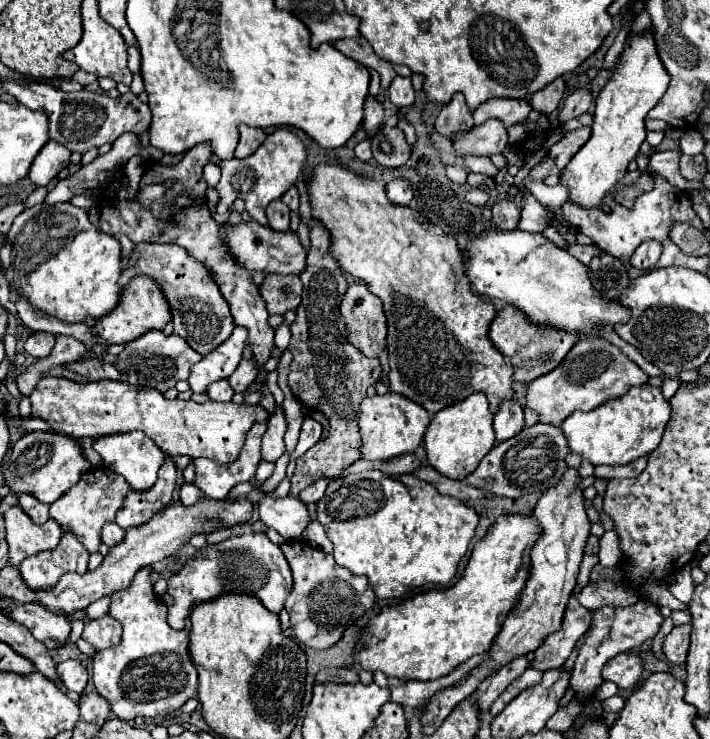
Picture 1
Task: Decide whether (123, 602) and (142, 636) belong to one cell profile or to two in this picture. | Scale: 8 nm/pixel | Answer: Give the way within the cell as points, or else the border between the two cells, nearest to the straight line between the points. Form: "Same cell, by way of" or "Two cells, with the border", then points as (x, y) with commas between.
Same cell, by way of (140, 615)

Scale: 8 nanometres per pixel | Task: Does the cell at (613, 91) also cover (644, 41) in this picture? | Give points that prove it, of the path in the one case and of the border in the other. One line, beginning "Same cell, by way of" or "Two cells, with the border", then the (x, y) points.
Same cell, by way of (631, 69)

